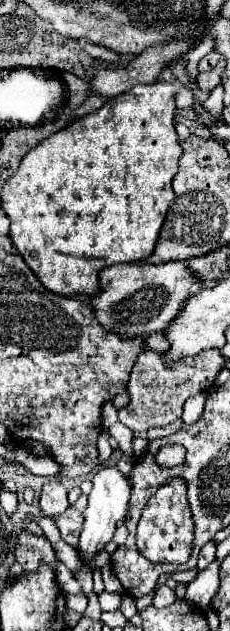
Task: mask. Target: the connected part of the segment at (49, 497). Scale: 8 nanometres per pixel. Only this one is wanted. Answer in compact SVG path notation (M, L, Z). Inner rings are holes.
M48 480L44 482L44 488L42 488L42 496L40 496L40 508L44 512L44 516L58 516L62 514L66 508L68 508L68 492L66 488L56 482L56 480Z

